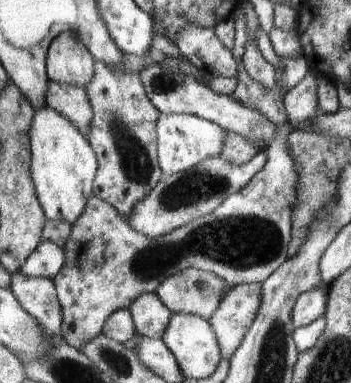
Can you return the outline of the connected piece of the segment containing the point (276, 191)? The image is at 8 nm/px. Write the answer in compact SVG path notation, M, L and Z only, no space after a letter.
M303 54L297 58L280 57L283 71L276 71L275 86L271 90L263 88L263 84L257 84L247 74L243 61L237 66L239 82L232 93L233 98L237 98L243 106L263 111L277 126L277 134L266 148L265 166L245 188L231 194L211 214L151 240L129 228L126 218L111 204L97 196L89 197L83 214L70 226L69 238L63 246L65 264L52 278L62 308L61 335L71 348L83 350L83 346L102 333L111 313L129 309L135 298L143 292L155 292L157 286L175 272L193 267L217 274L232 287L262 283L287 260L291 208L296 200L295 186L299 174L295 172L295 160L285 144L292 130L289 128L284 96L299 86L310 69Z

